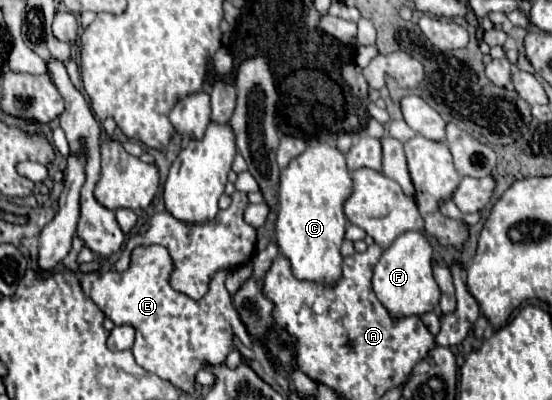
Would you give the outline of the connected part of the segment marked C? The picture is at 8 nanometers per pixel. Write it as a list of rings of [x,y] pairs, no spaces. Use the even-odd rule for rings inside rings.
[[[330,144],[308,146],[280,172],[276,242],[300,280],[334,282],[340,278],[340,244],[344,240],[344,202],[352,194],[352,178],[344,154]]]

